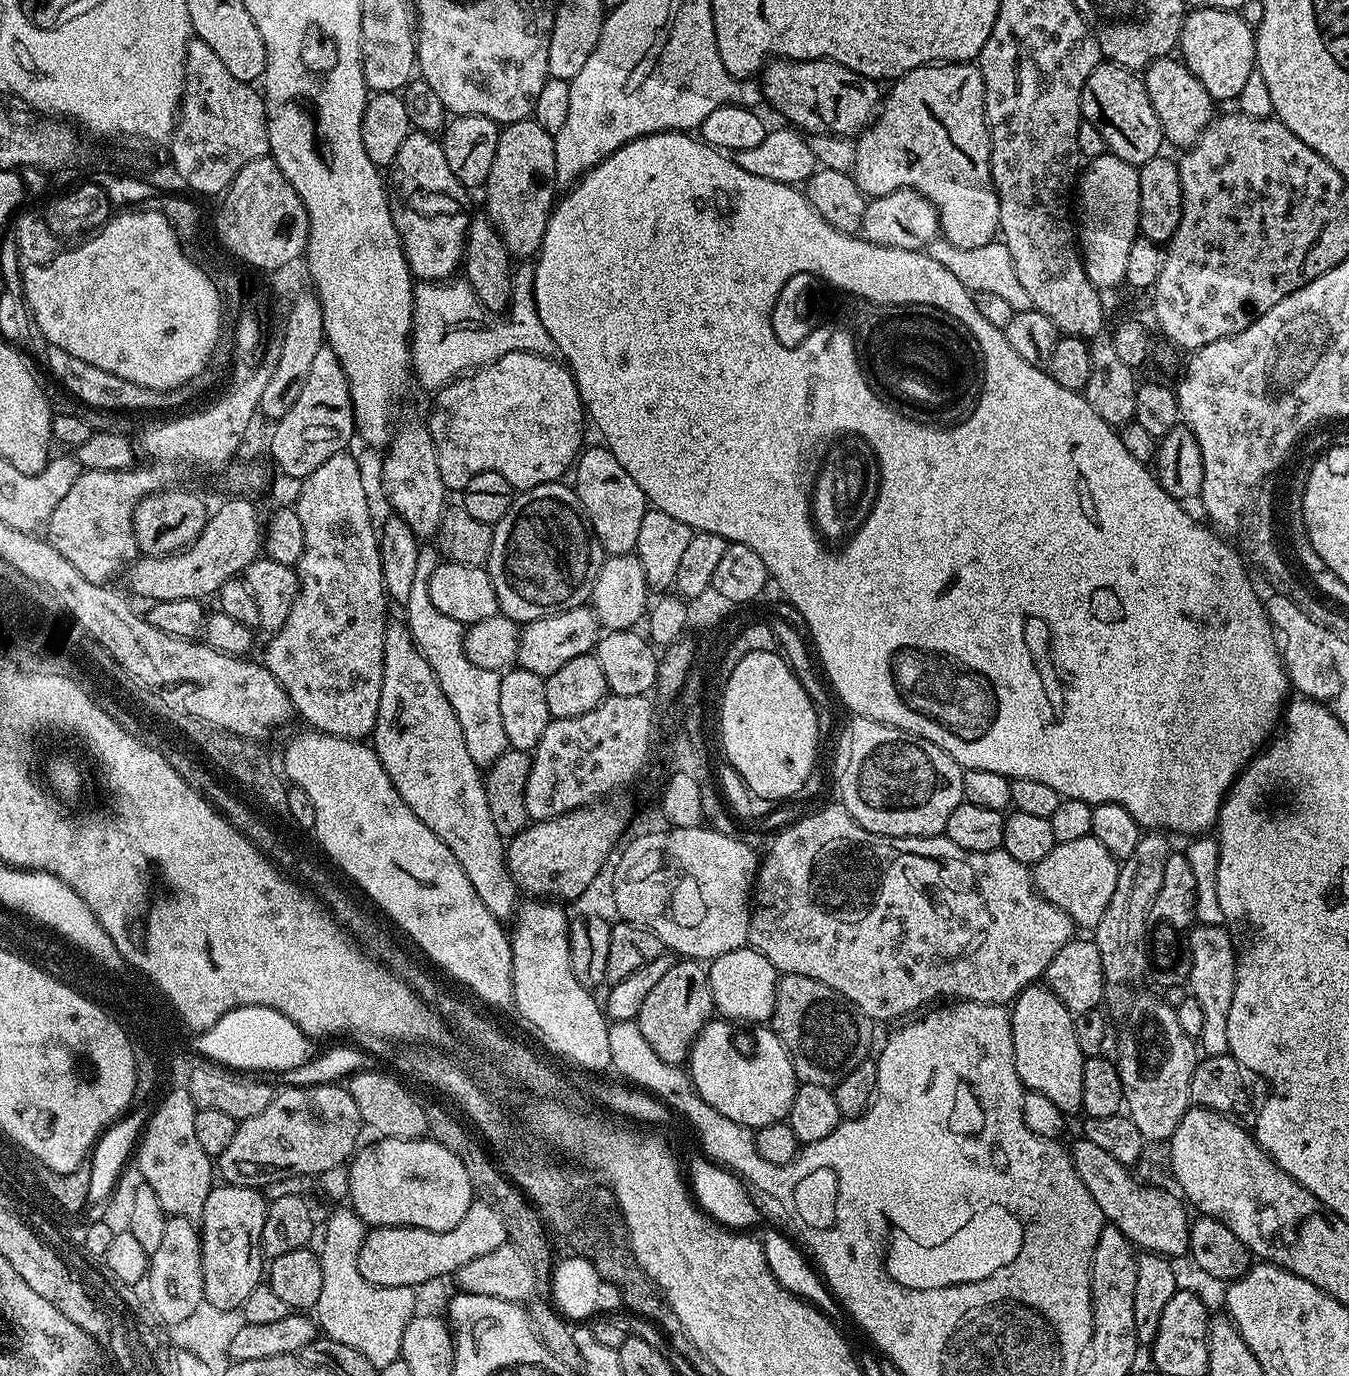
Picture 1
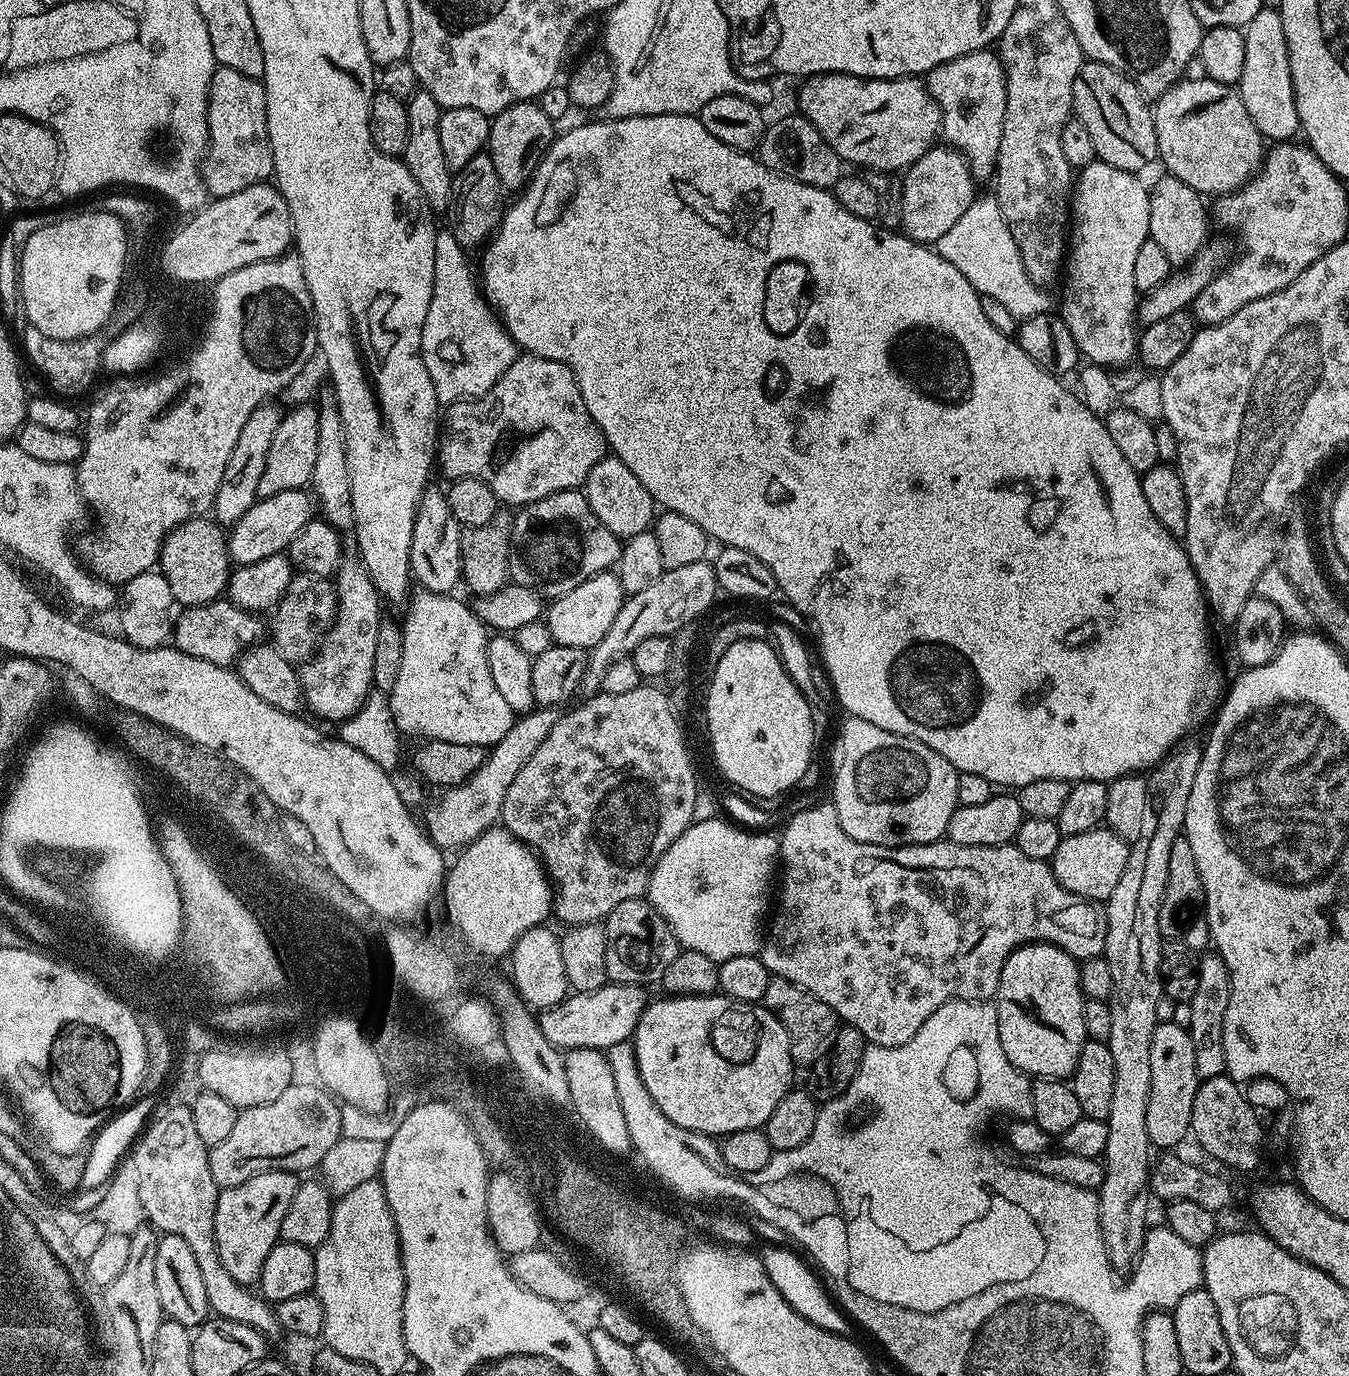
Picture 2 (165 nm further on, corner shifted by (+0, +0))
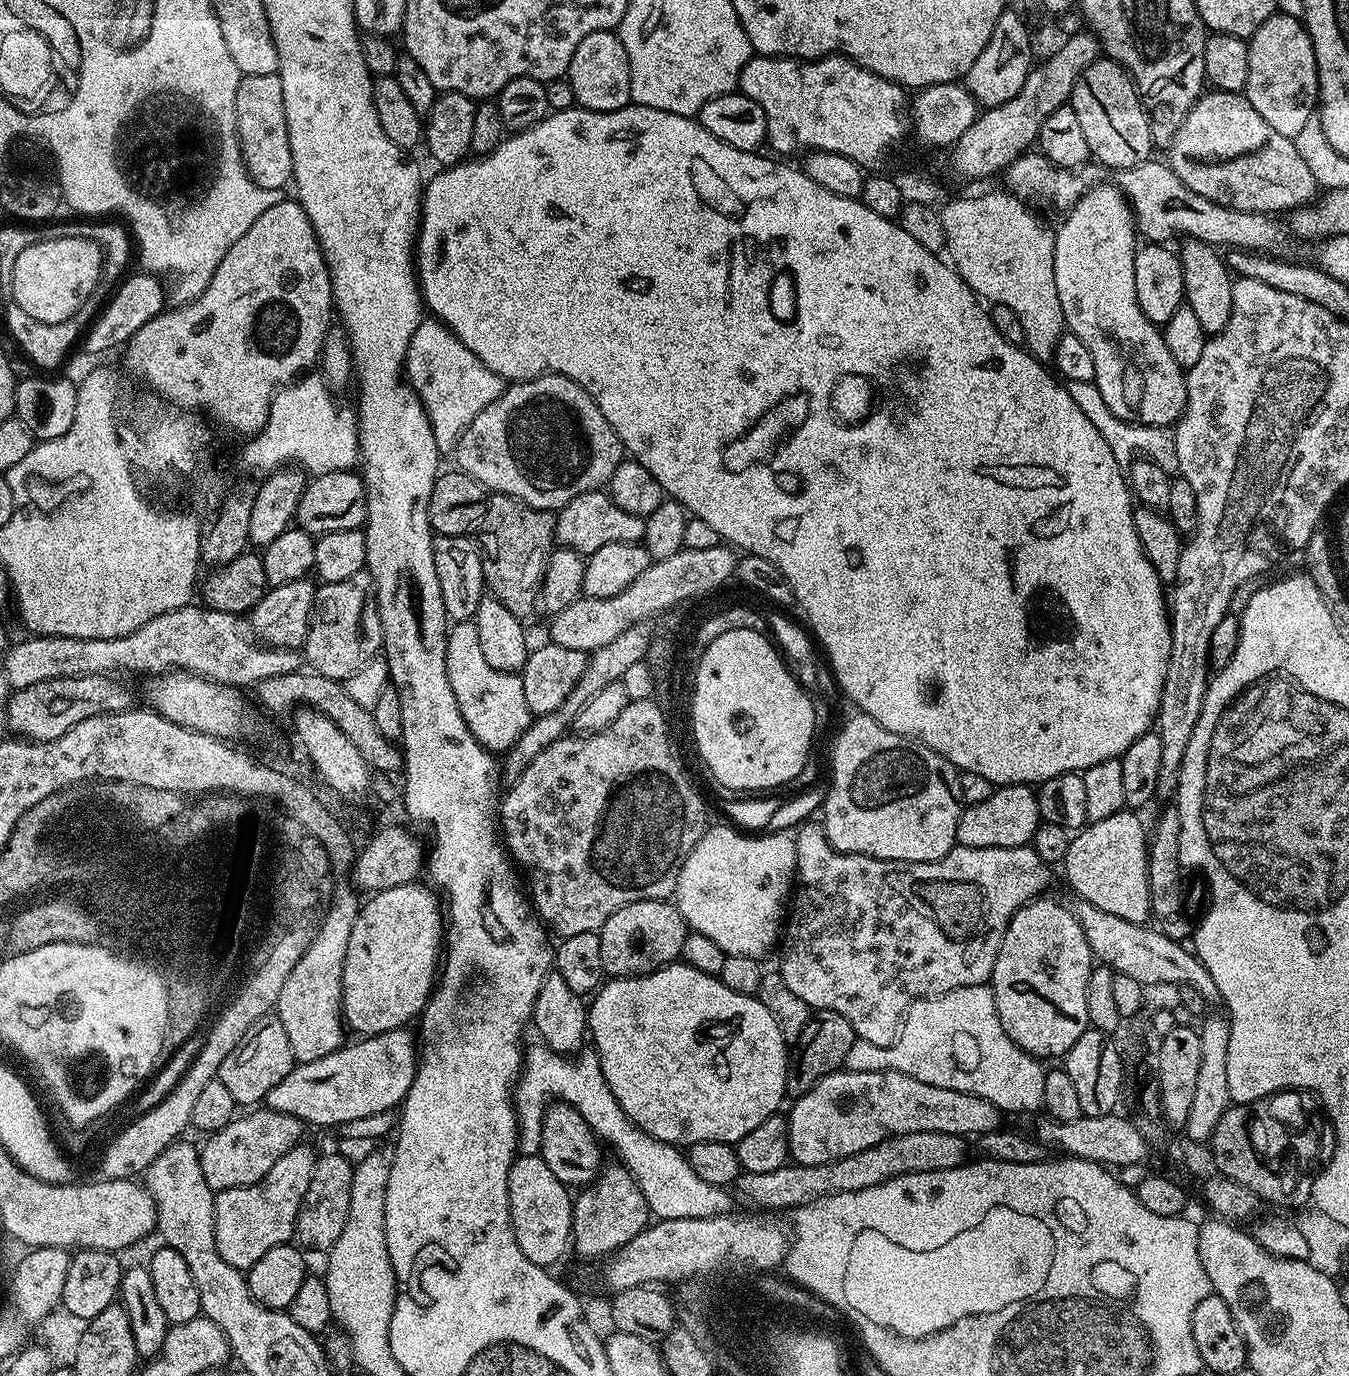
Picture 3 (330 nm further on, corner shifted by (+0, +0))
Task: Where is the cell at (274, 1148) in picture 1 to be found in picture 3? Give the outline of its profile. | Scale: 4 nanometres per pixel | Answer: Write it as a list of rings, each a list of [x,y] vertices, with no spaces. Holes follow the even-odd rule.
[[[267,1106],[245,1112],[248,1112],[245,1116],[244,1113],[237,1115],[236,1119],[222,1126],[222,1130],[211,1133],[204,1145],[199,1145],[202,1178],[213,1193],[258,1182],[268,1173],[270,1166],[282,1158],[282,1154],[301,1143],[302,1121],[298,1118],[276,1112]]]

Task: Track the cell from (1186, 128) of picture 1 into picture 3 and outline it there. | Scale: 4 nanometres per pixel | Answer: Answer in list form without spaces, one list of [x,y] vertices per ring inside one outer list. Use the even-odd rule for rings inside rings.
[[[1208,90],[1196,101],[1196,105],[1186,114],[1182,126],[1174,134],[1172,143],[1167,145],[1166,163],[1168,167],[1182,178],[1194,194],[1202,194],[1210,202],[1218,202],[1218,206],[1233,208],[1239,212],[1266,212],[1269,214],[1291,213],[1303,208],[1317,199],[1318,185],[1310,168],[1298,155],[1298,146],[1293,137],[1278,134],[1254,106],[1238,92],[1217,92]]]

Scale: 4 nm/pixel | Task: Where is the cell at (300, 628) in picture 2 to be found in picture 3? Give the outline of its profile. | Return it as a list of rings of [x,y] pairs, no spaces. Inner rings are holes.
[[[367,570],[346,578],[346,582],[321,583],[317,587],[302,649],[303,663],[311,671],[345,682],[362,670],[383,647],[384,631],[376,609],[376,588]]]

